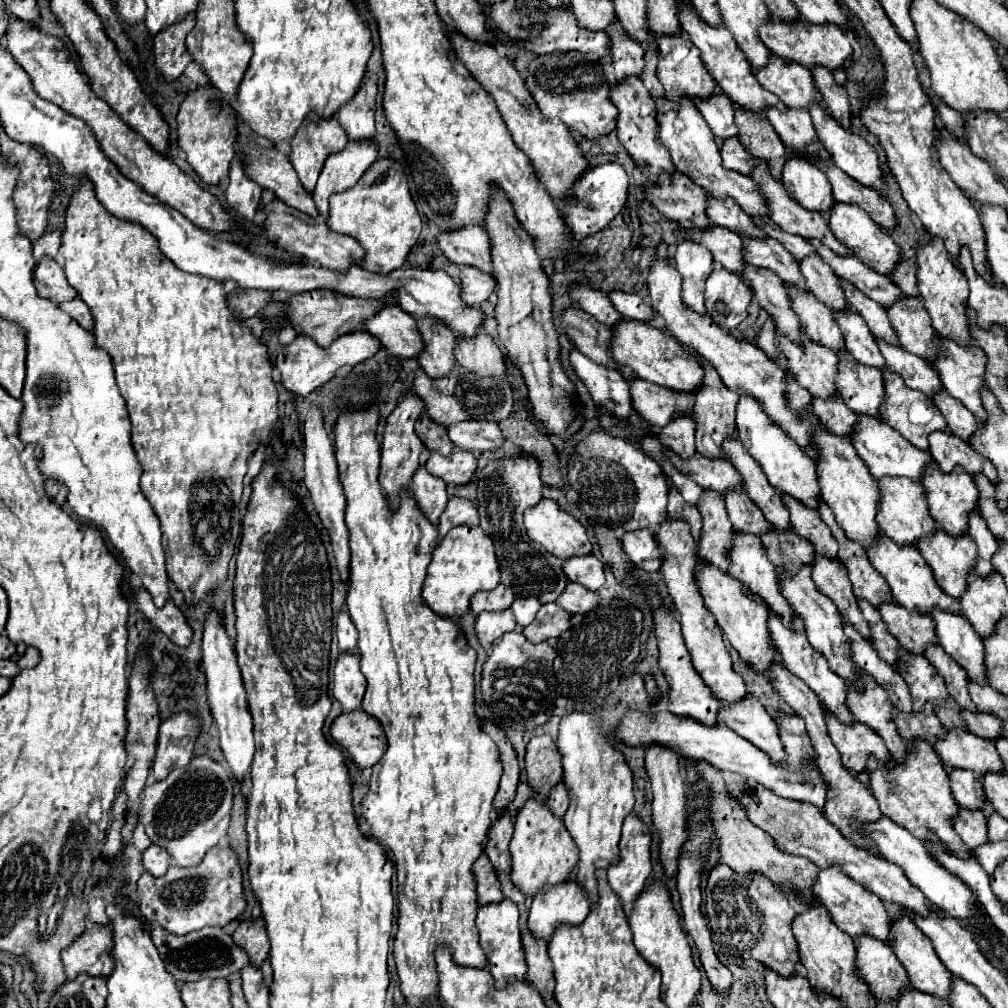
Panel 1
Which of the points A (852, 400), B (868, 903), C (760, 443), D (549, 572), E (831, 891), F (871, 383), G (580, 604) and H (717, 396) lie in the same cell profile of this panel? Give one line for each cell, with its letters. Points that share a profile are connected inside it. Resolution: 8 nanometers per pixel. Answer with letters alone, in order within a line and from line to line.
A F
B E
C
D
G
H

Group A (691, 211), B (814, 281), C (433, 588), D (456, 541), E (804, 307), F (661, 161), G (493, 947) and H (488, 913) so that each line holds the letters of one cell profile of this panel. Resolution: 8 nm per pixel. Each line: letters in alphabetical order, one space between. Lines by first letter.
A
B
C D
E
F
G H

